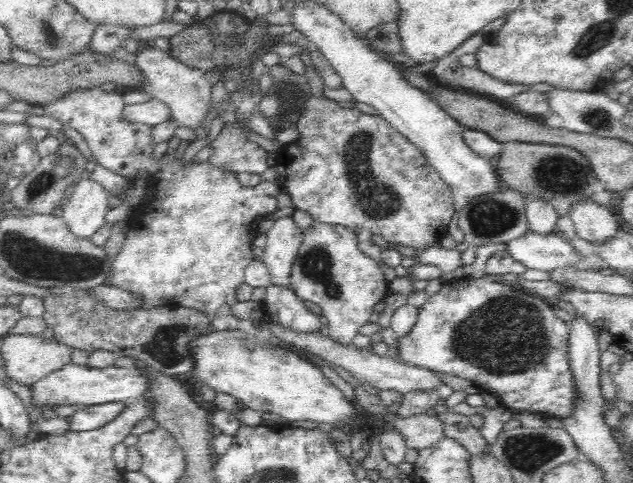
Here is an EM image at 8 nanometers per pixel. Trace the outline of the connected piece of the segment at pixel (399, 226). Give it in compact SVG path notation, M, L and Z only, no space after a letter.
M310 94L302 116L296 122L300 137L280 152L280 160L287 160L278 180L282 190L290 194L293 206L306 210L318 222L340 225L367 235L376 235L386 242L412 246L432 244L448 232L448 224L455 210L450 189L428 164L422 151L396 132L379 115L363 114L356 108L340 108L334 100Z

